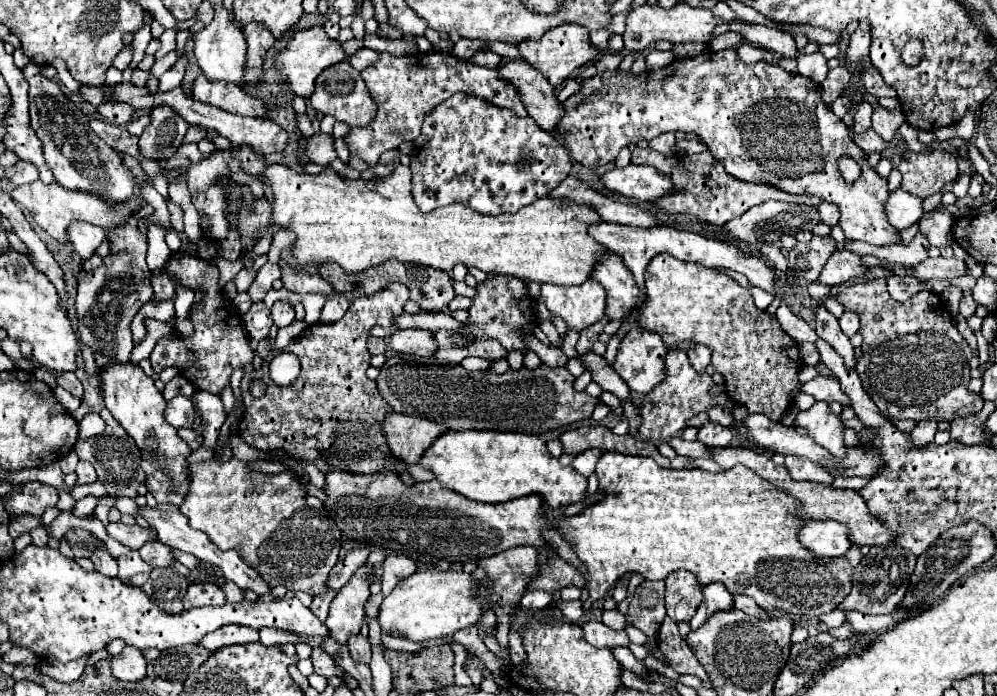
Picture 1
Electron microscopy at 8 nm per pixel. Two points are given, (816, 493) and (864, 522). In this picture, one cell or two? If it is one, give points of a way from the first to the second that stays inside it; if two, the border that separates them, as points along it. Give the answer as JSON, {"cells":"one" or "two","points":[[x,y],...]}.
{"cells":"one","points":[[847,501]]}

